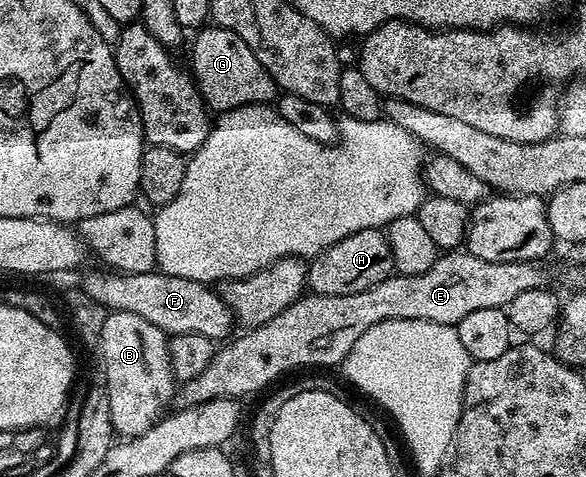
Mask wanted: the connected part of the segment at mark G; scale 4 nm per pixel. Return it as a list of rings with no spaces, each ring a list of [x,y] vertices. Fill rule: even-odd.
[[[206,26],[196,33],[193,40],[193,64],[191,75],[197,81],[201,98],[214,113],[230,112],[239,106],[252,104],[272,105],[279,95],[277,83],[267,70],[251,54],[251,46],[226,28]]]

